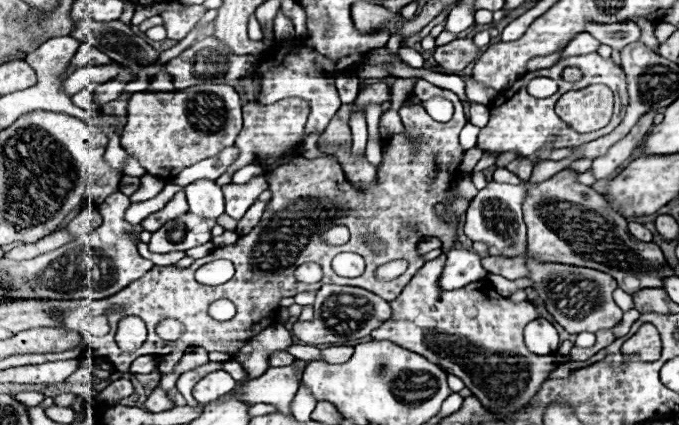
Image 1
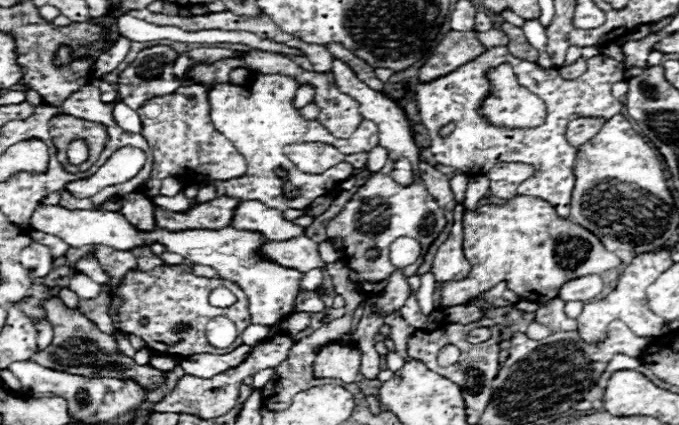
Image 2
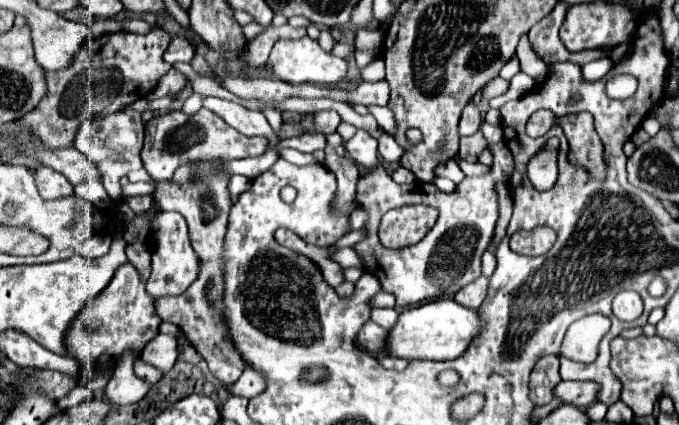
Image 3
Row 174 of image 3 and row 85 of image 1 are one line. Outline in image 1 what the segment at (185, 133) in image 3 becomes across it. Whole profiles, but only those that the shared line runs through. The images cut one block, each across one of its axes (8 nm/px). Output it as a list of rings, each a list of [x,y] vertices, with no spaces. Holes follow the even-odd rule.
[[[158,72],[152,80],[150,80],[150,86],[148,90],[154,90],[154,92],[166,92],[166,90],[174,90],[172,86],[172,78],[166,74],[166,72]]]

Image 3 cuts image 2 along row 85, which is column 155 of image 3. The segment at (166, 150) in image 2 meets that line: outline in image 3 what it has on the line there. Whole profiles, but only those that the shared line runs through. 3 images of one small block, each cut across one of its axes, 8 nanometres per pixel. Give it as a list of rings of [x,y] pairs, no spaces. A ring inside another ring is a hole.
[[[196,161],[192,162],[192,166],[196,168],[196,180],[200,181],[184,186],[159,182],[152,197],[155,206],[163,211],[178,212],[180,210],[180,214],[188,222],[190,242],[200,258],[200,274],[184,294],[158,298],[156,306],[158,306],[158,316],[162,320],[180,326],[188,342],[208,362],[210,372],[220,382],[234,384],[240,378],[240,374],[246,370],[246,362],[228,336],[228,324],[224,314],[226,310],[224,306],[224,238],[228,230],[228,217],[232,203],[228,190],[229,174],[214,161]],[[205,193],[214,194],[208,198]],[[206,198],[211,200],[217,210],[217,212],[214,210],[214,216],[210,216],[210,212],[206,216],[202,208],[202,201]]]

